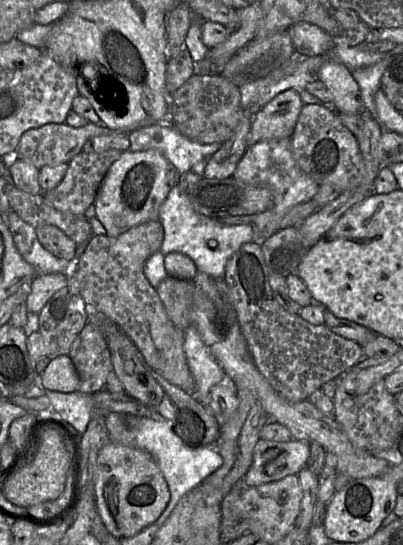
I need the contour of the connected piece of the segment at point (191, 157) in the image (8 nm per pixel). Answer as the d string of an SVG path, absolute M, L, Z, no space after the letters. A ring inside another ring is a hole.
M152 124L128 134L132 152L156 150L180 174L186 174L199 163L210 158L222 143L202 144L183 136L170 124Z

